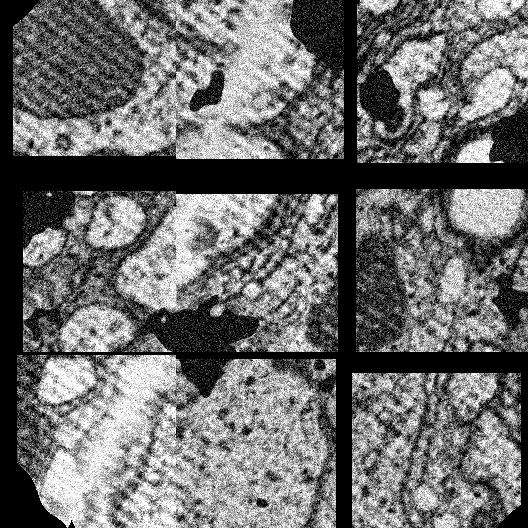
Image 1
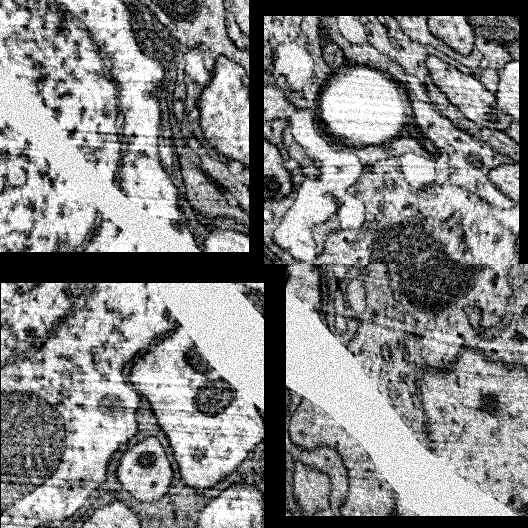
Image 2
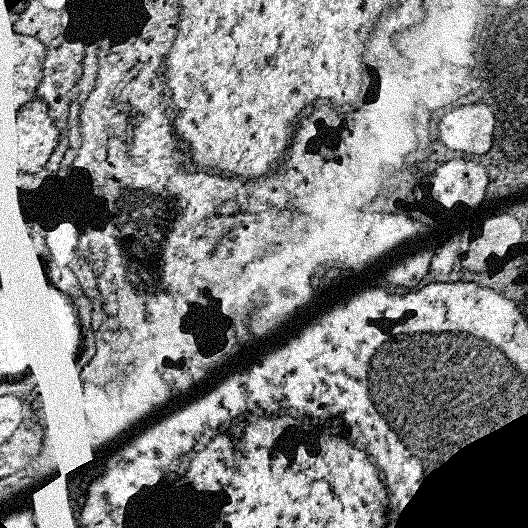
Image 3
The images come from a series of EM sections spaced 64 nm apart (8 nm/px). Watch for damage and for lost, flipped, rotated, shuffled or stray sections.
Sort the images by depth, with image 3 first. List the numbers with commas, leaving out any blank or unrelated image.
3, 1, 2

